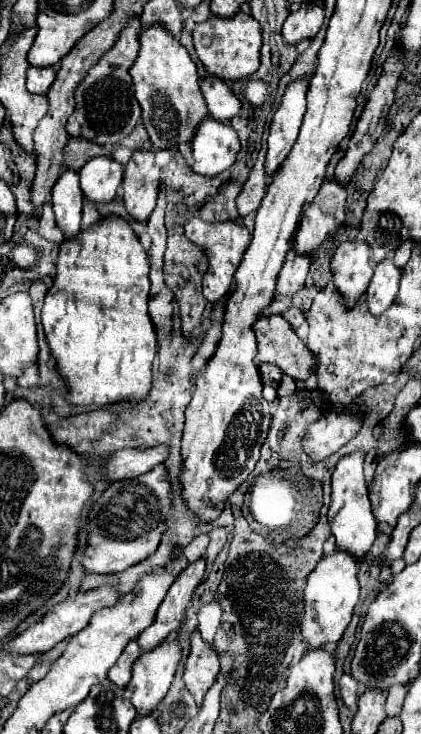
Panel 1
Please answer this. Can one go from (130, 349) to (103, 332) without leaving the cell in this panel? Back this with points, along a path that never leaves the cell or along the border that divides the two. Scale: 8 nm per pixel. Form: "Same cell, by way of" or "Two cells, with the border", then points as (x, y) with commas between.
Same cell, by way of (117, 345)

